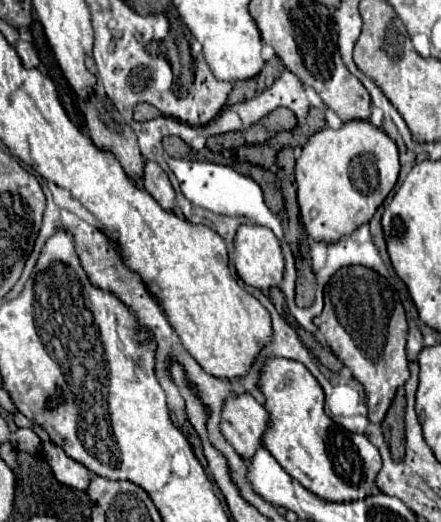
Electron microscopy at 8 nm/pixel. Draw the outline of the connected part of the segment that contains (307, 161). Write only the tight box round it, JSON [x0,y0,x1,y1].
[295,121,397,243]

